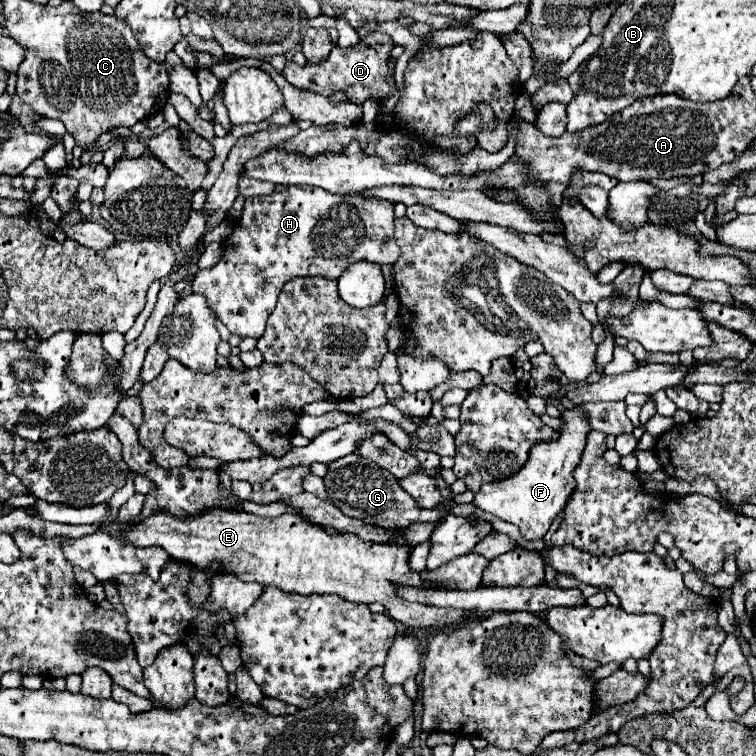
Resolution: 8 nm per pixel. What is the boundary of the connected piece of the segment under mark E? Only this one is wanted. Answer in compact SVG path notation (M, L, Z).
M212 508L186 518L156 512L138 524L114 520L100 528L136 548L160 546L172 558L186 560L202 570L212 568L216 562L220 572L234 574L244 582L260 582L296 594L338 594L350 602L362 604L382 602L392 620L414 628L444 628L468 616L468 612L456 612L452 608L426 608L422 604L412 604L400 600L396 592L392 592L392 584L430 588L430 584L420 580L418 572L408 570L410 548L364 542L356 534L328 536L324 528L310 524L296 514L260 518L242 510Z

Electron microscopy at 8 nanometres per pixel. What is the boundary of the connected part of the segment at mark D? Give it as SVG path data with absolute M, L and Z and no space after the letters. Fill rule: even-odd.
M374 32L374 34L368 34L366 38L362 38L356 48L342 50L342 48L334 46L330 56L324 60L324 64L308 62L304 66L298 66L298 64L290 62L284 68L284 78L290 84L294 84L296 88L306 88L306 90L312 90L322 96L328 96L328 92L344 90L344 92L348 92L348 98L354 104L362 104L366 98L382 100L394 92L394 78L392 78L392 74L388 74L388 64L386 64L392 46L394 46L394 42L390 36Z

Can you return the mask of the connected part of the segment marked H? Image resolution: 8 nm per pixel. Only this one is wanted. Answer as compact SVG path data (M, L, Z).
M292 185L286 192L248 198L238 224L222 242L222 246L222 260L214 268L198 270L194 274L192 292L206 296L216 308L222 324L232 334L242 338L260 338L264 334L266 320L272 314L276 298L288 280L296 276L322 276L338 280L354 262L370 260L376 264L394 264L400 256L400 248L394 242L394 204L390 200L378 200L360 194L342 196L309 185Z

